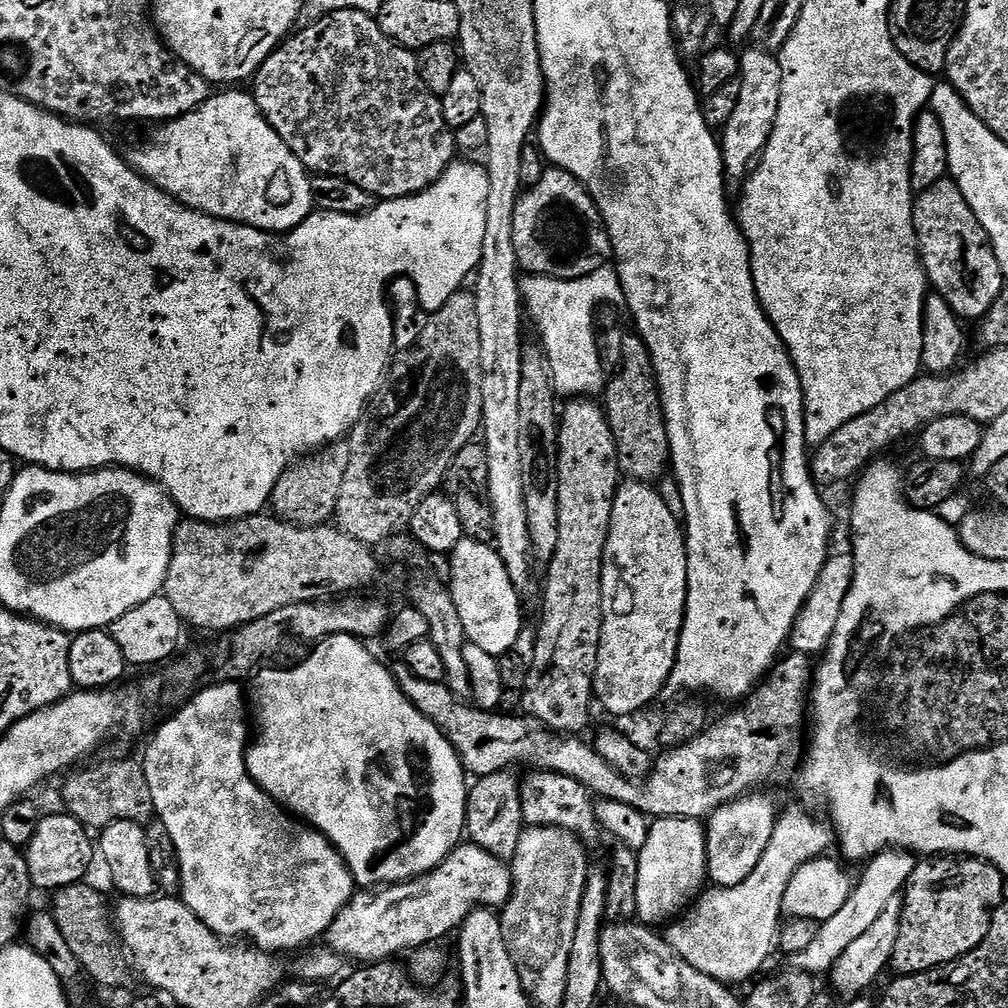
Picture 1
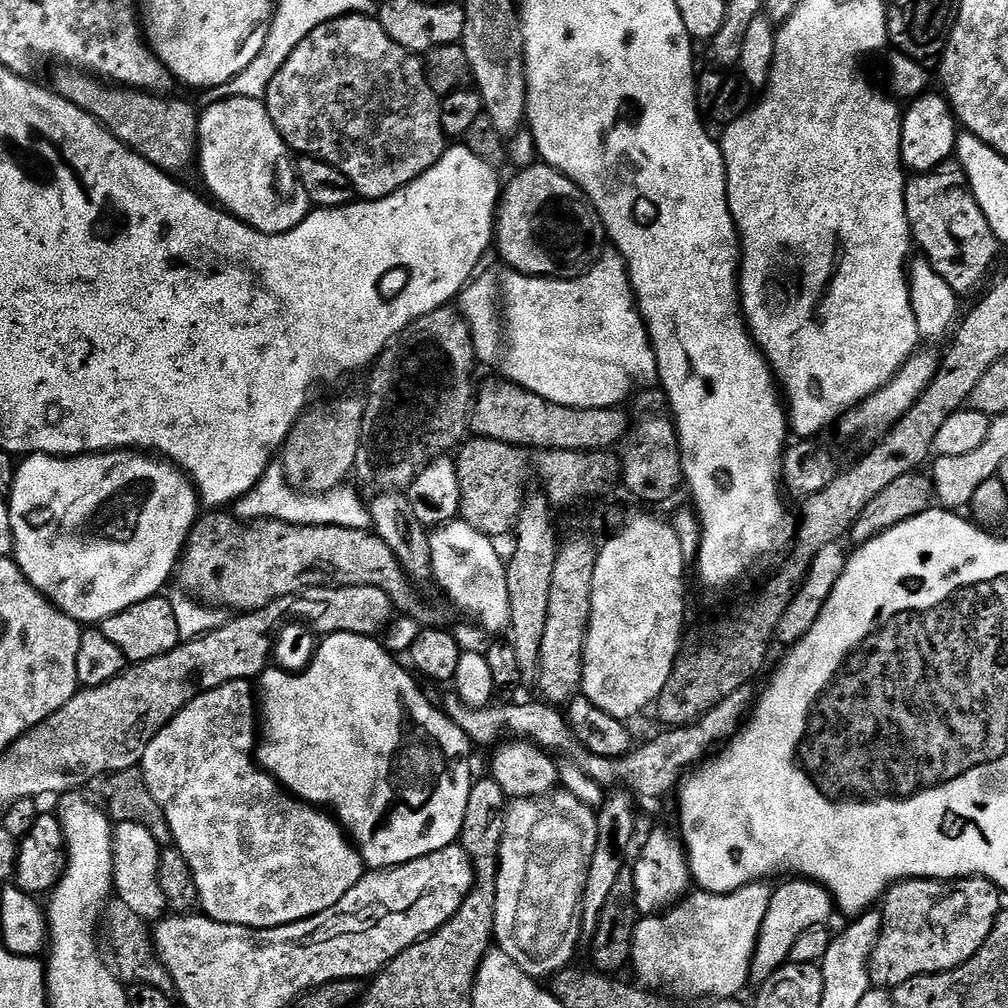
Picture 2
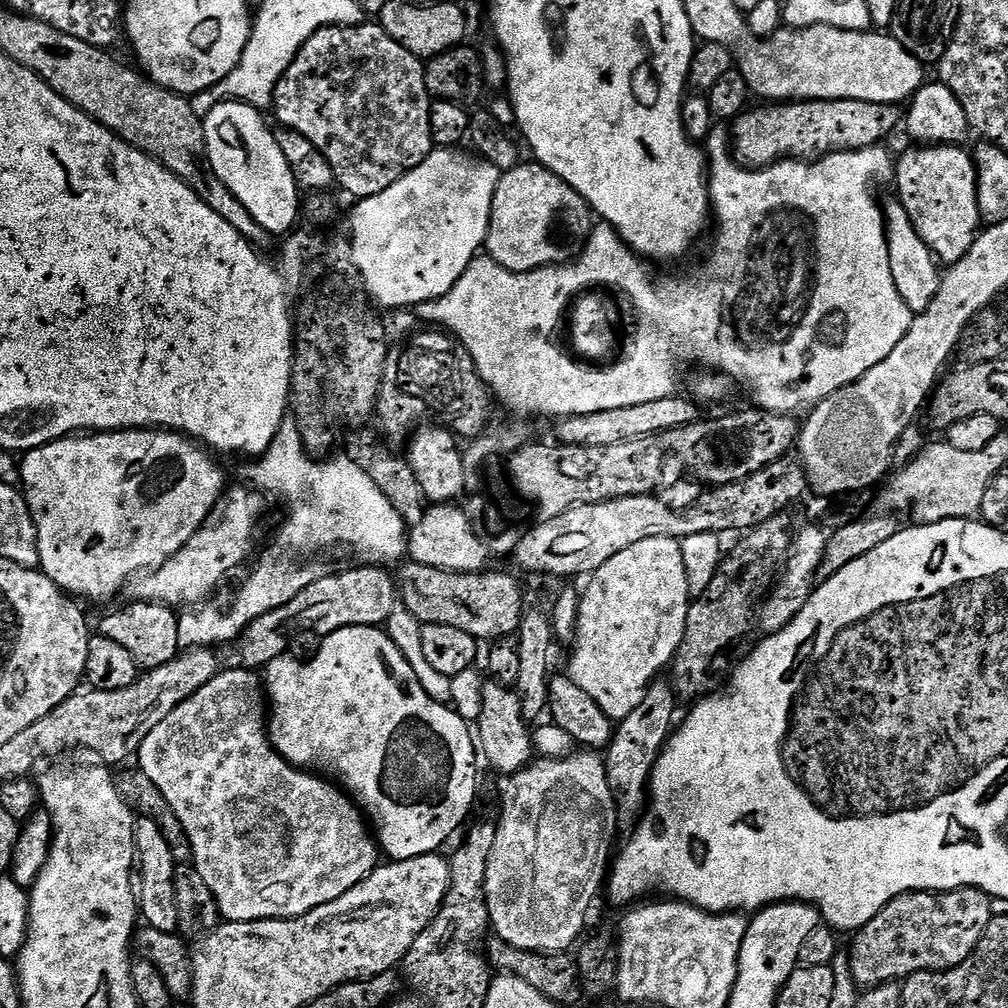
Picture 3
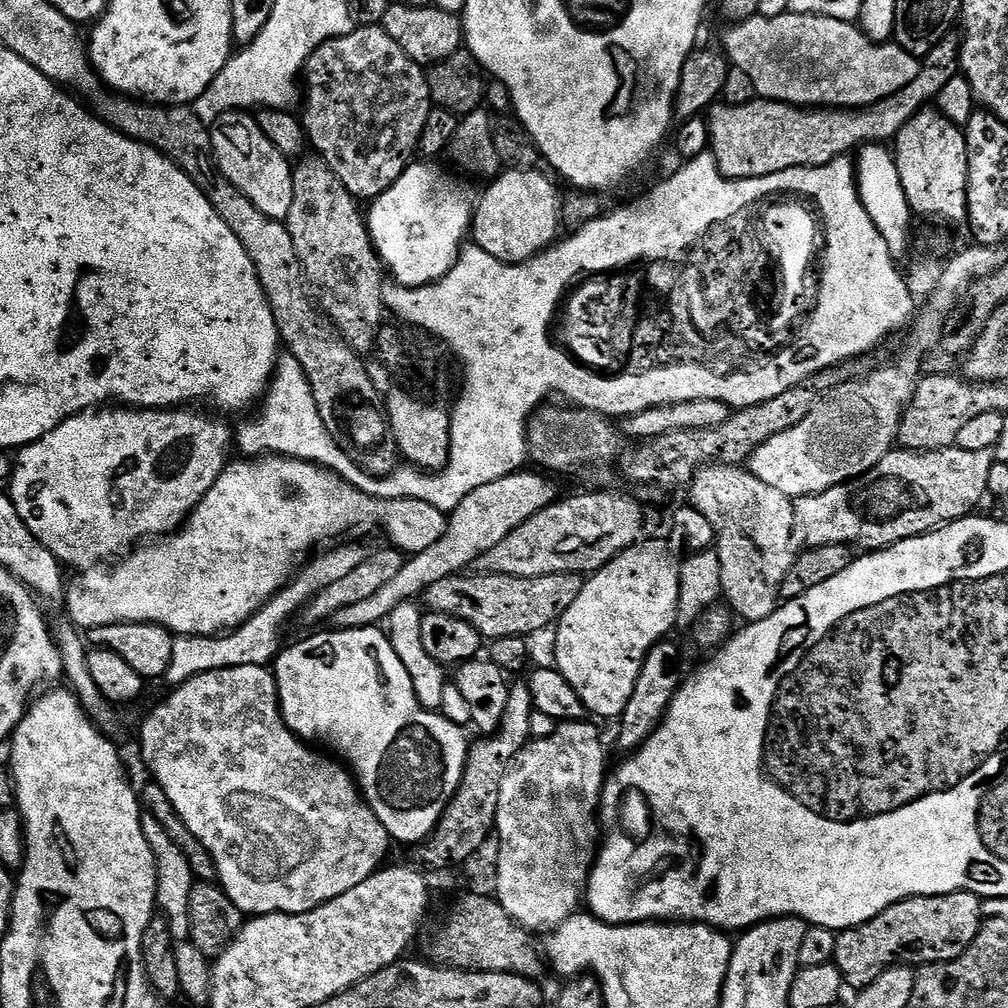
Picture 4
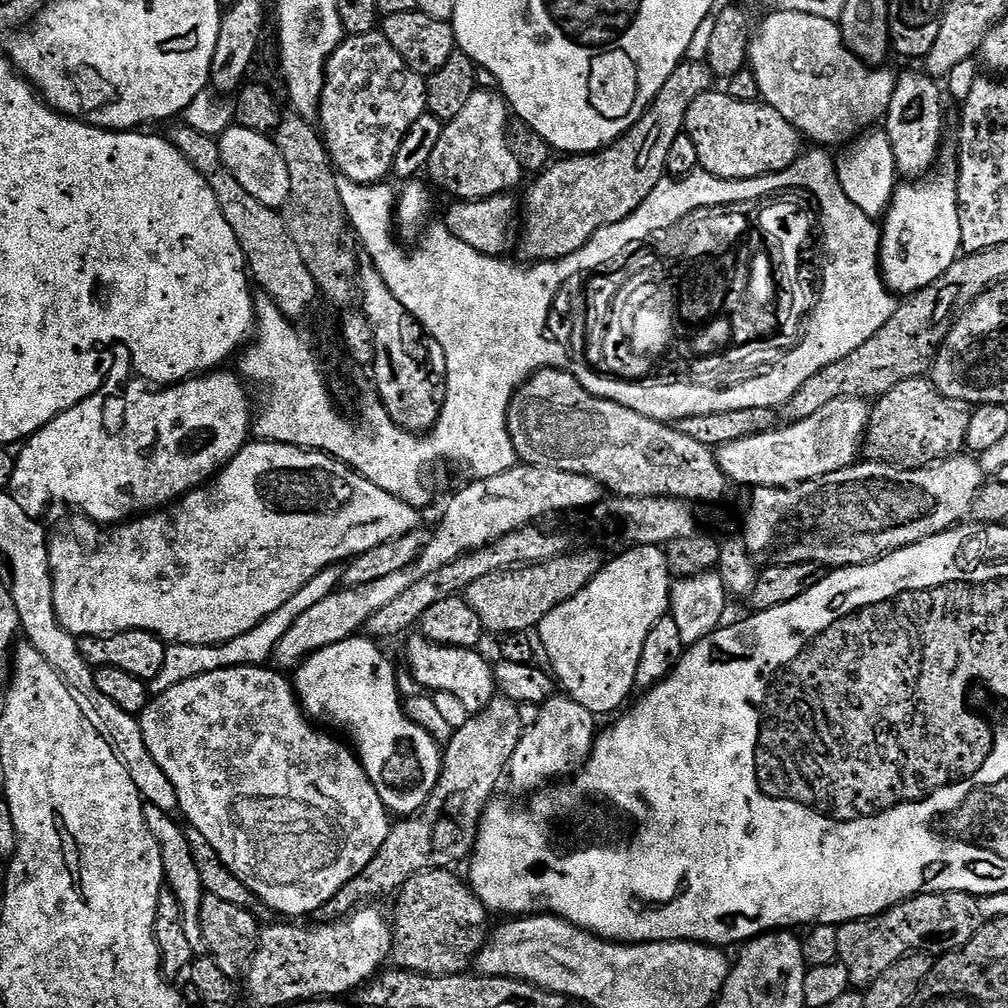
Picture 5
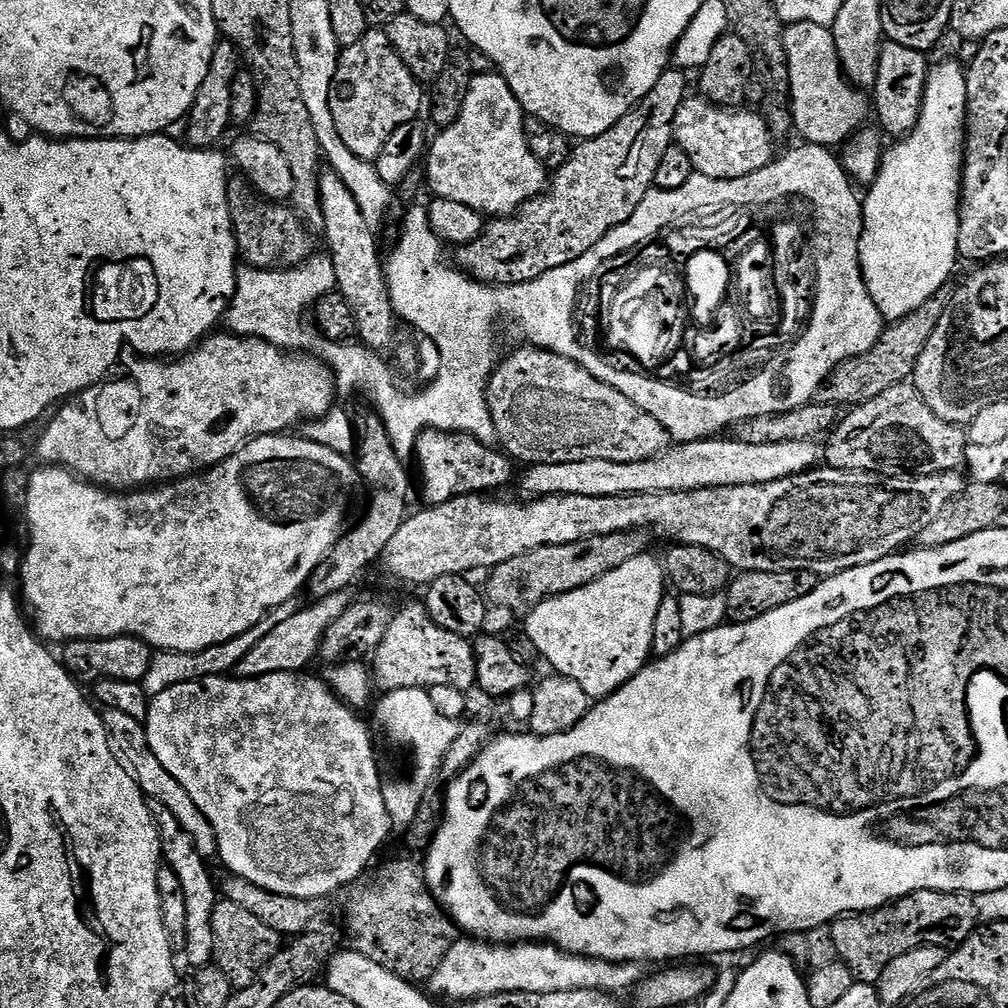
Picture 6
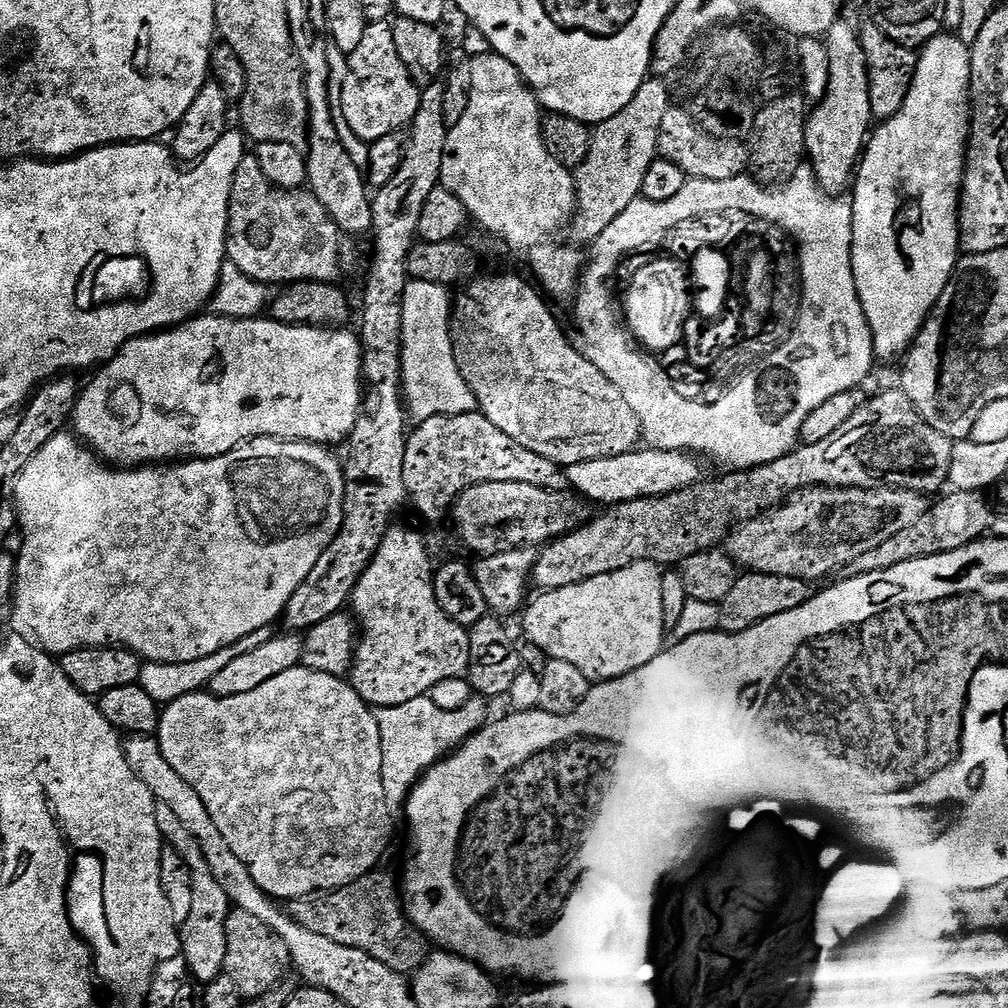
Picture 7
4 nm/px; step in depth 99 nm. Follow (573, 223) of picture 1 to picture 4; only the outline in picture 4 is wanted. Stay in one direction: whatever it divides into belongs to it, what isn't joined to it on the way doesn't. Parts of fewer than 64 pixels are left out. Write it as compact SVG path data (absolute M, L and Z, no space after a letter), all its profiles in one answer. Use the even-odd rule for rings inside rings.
M536 168L501 171L489 183L493 184L481 196L479 193L475 201L470 229L471 243L477 244L486 250L486 254L498 258L504 264L520 264L557 243L561 235L562 195L551 180L553 177L548 176L543 176Z

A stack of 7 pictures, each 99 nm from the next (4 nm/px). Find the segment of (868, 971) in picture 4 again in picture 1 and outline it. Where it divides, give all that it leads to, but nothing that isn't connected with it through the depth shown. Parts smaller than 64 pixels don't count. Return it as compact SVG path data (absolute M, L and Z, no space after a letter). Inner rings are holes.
M975 856L921 859L902 893L900 930L892 955L891 971L894 970L896 976L918 974L931 968L940 968L973 952L986 938L996 909L1005 903L1004 884L1006 878L997 868L990 862L977 860Z

